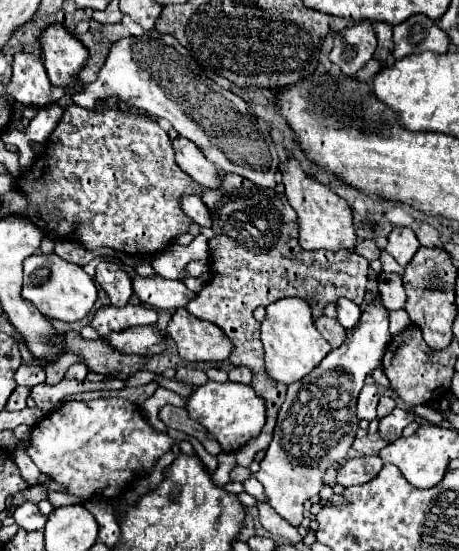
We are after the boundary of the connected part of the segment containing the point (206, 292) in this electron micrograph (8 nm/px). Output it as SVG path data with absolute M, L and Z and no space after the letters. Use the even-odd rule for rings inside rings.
M224 174L222 190L204 190L202 200L210 208L214 222L212 230L216 232L216 238L208 242L212 278L202 288L202 292L192 302L188 302L186 310L200 320L214 322L226 332L234 344L230 362L234 366L246 366L252 370L252 388L266 400L268 420L262 432L258 438L250 440L246 448L236 452L236 462L240 466L250 466L256 452L268 448L272 430L276 426L276 414L286 396L286 386L274 384L274 380L266 376L258 322L252 316L254 308L266 306L286 296L306 298L310 304L314 304L316 316L322 314L328 302L336 302L338 298L348 298L354 304L362 304L368 282L368 262L356 252L348 250L308 252L300 248L296 212L288 204L286 196L278 194L276 190L260 190L252 182L246 182L242 176Z

